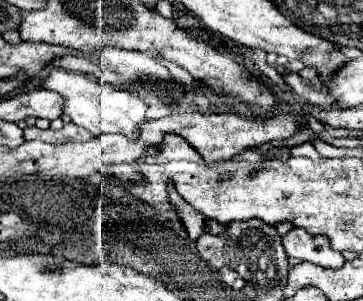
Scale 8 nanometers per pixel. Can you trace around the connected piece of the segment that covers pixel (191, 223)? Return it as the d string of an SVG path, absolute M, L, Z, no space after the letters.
M173 183L168 184L168 196L170 203L174 205L174 209L178 213L178 217L182 219L184 227L188 229L190 239L198 239L204 233L204 219L206 217L202 213L198 213L196 209L192 209L190 205L186 205L186 201L182 201L182 197L178 197Z

